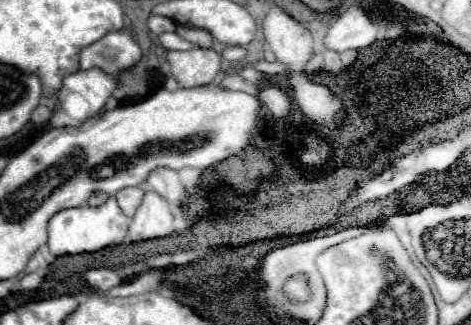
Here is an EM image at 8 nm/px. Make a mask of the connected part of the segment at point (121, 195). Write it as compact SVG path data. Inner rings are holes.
M134 186L134 188L124 188L124 190L120 190L120 192L116 194L116 200L118 200L118 206L122 208L122 212L124 212L128 218L132 218L134 212L136 212L136 208L138 208L138 204L142 202L142 196L144 196L144 188Z

